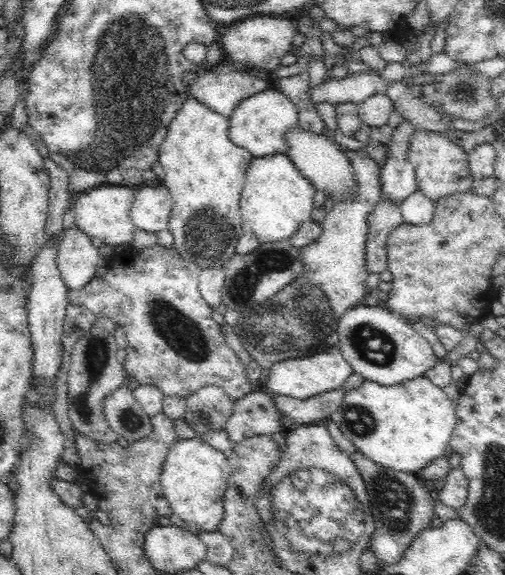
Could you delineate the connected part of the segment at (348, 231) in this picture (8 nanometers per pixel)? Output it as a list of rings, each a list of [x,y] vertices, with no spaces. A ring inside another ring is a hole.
[[[342,150],[342,152],[346,158],[349,158],[350,166],[353,167],[356,187],[346,197],[335,201],[333,209],[324,216],[324,220],[320,224],[321,236],[301,250],[302,262],[304,262],[308,274],[301,275],[287,287],[281,288],[280,292],[262,303],[261,308],[259,306],[249,308],[242,316],[239,325],[232,327],[238,332],[247,354],[263,374],[270,374],[275,363],[294,359],[297,356],[313,356],[337,345],[339,343],[338,321],[345,315],[345,312],[362,305],[368,296],[369,288],[366,286],[368,277],[366,273],[366,241],[369,228],[367,215],[373,212],[375,205],[381,200],[381,168],[368,155],[357,154],[356,151],[345,152]]]

